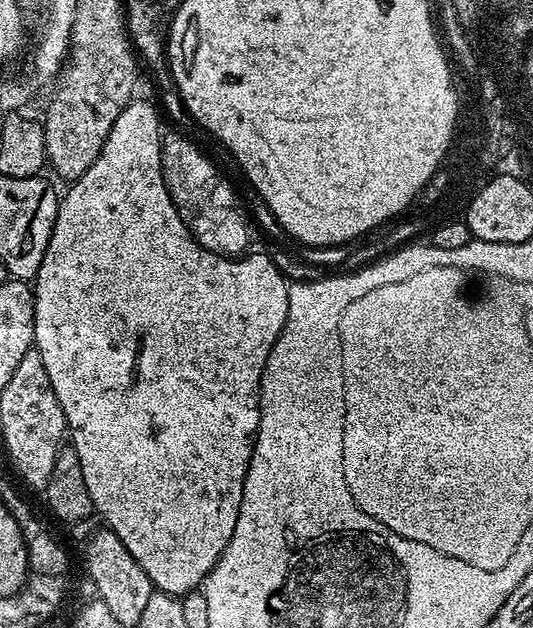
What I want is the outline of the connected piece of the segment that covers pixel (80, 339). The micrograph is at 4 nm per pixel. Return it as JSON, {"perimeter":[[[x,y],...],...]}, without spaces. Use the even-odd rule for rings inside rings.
{"perimeter":[[[137,98],[128,103],[118,113],[118,121],[114,121],[114,129],[110,129],[110,137],[106,137],[106,145],[102,145],[102,153],[82,173],[80,179],[71,184],[68,192],[63,192],[60,199],[60,208],[54,221],[54,229],[50,233],[50,245],[46,245],[46,253],[42,257],[42,265],[38,269],[34,280],[34,350],[42,353],[42,365],[46,365],[46,373],[50,377],[50,385],[54,385],[54,393],[62,405],[62,413],[66,424],[67,434],[70,436],[70,446],[78,453],[78,461],[82,461],[82,477],[86,477],[86,489],[92,498],[93,508],[105,519],[107,530],[112,531],[130,549],[130,557],[142,565],[146,577],[150,577],[153,588],[156,591],[164,591],[167,595],[184,597],[187,591],[192,591],[203,584],[207,574],[211,571],[215,563],[220,559],[224,551],[224,546],[230,541],[234,533],[234,525],[238,521],[238,509],[242,505],[242,489],[244,488],[244,478],[248,472],[248,462],[252,460],[252,445],[256,441],[256,431],[260,428],[260,382],[266,361],[270,357],[270,349],[274,341],[278,341],[278,333],[282,333],[282,325],[286,325],[286,313],[288,312],[288,285],[289,280],[283,271],[276,265],[275,258],[267,259],[264,255],[245,254],[243,257],[229,257],[227,255],[216,255],[214,252],[207,251],[200,244],[196,236],[188,230],[188,225],[183,223],[170,193],[167,191],[166,181],[163,180],[162,169],[160,168],[160,137],[162,126],[160,119],[156,116],[156,111],[147,103],[146,100]]]}

